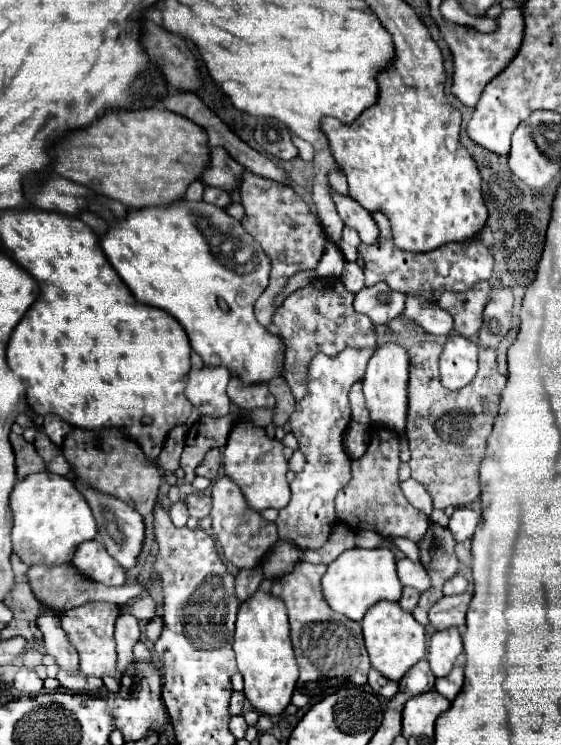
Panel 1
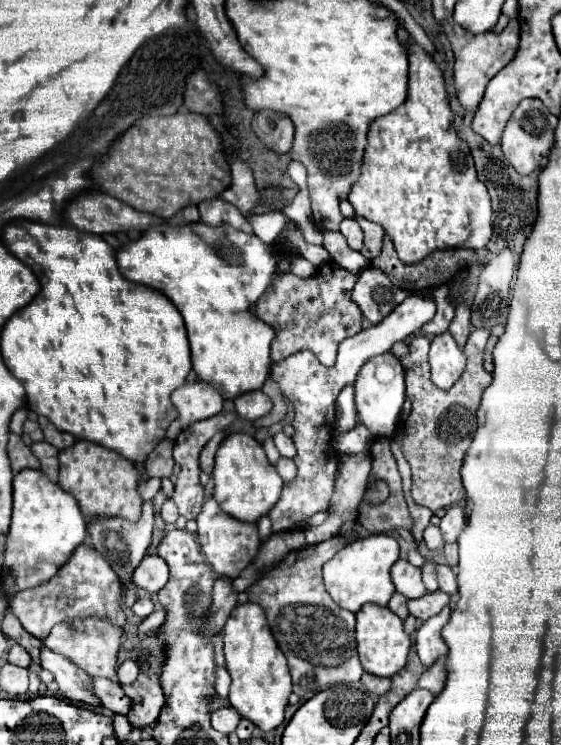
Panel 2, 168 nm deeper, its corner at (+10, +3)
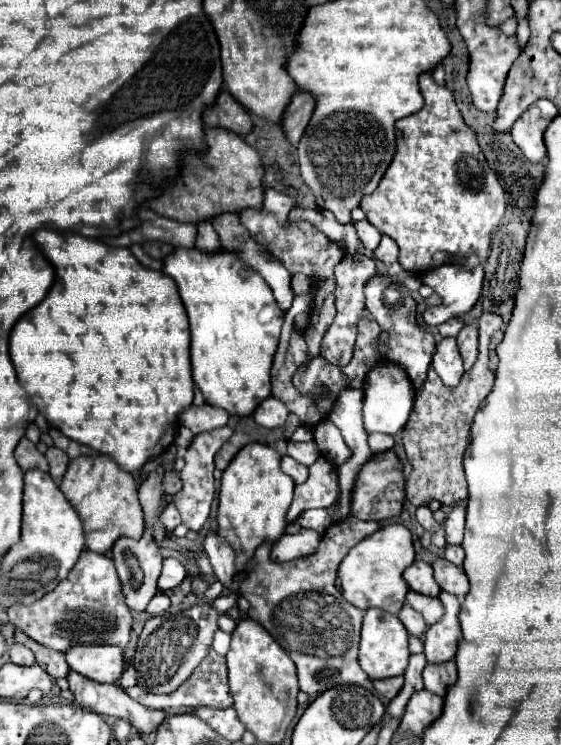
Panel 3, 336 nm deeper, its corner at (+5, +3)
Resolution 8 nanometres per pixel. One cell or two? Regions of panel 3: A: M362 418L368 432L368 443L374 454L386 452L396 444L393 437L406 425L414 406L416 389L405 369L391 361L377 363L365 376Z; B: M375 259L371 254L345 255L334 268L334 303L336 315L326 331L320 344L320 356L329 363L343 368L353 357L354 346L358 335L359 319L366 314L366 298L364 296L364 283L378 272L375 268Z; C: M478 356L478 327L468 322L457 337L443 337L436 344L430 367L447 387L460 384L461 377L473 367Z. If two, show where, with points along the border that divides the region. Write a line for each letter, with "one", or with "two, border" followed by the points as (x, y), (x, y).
A: two, border (368, 433), (376, 431), (389, 433), (393, 436)
B: one
C: two, border (456, 337), (457, 348), (463, 367), (466, 370)

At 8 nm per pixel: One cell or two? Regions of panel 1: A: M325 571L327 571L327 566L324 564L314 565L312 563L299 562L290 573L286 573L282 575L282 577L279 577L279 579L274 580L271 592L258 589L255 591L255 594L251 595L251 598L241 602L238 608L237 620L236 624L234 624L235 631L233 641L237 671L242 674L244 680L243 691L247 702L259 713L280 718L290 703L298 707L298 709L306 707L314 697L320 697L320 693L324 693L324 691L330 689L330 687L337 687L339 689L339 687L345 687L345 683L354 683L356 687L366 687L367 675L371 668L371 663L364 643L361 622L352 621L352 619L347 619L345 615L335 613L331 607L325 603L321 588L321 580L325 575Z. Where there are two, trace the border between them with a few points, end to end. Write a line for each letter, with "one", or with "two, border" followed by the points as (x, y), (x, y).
A: two, border (270, 592), (275, 594), (287, 609), (289, 636), (298, 670), (290, 702)

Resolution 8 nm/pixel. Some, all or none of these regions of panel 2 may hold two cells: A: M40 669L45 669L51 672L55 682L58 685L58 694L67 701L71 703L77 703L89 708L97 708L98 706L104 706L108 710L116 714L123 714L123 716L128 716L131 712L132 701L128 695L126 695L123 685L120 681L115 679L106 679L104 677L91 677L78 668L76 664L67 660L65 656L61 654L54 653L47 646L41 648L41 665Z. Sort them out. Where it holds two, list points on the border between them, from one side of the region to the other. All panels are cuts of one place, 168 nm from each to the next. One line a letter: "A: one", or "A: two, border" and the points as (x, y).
A: two, border (93, 677), (91, 685), (93, 694), (102, 705)

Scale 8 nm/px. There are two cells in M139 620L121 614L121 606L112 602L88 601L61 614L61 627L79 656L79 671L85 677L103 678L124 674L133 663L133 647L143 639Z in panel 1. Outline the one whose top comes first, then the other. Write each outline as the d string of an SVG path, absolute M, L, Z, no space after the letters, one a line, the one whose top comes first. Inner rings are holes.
M88 601L61 614L61 627L68 636L69 643L74 646L79 656L79 671L85 677L103 678L116 676L117 643L115 642L115 624L121 615L121 606L112 602Z
M121 614L116 620L114 638L117 643L117 672L124 674L133 663L133 647L137 641L143 639L139 628L139 620L132 615Z

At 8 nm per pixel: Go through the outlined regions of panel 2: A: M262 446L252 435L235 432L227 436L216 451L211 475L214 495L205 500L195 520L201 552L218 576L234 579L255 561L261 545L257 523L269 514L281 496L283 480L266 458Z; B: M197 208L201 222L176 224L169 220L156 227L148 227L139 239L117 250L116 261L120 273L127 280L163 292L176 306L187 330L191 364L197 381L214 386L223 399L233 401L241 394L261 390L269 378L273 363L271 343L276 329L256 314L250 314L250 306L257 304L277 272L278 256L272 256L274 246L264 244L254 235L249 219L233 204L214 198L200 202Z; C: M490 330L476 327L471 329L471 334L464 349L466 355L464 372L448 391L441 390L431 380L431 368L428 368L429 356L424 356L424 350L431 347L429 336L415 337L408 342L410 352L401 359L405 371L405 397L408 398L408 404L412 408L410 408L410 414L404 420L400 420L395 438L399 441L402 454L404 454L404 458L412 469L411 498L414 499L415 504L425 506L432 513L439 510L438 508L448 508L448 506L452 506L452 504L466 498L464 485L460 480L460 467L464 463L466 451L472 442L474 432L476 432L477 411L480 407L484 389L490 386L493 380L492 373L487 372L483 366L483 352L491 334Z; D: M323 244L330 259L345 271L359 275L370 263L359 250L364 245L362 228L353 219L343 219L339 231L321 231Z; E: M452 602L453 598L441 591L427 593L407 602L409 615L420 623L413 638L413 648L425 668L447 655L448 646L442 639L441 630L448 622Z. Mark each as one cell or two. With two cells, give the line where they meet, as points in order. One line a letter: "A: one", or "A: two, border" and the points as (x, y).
A: two, border (213, 496), (215, 502), (223, 511), (235, 519), (256, 525)
B: two, border (201, 222), (204, 221), (212, 226), (226, 224), (253, 235)
C: one
D: two, border (340, 231), (345, 241), (358, 251)
E: two, border (451, 604), (447, 604), (432, 617), (419, 622)

